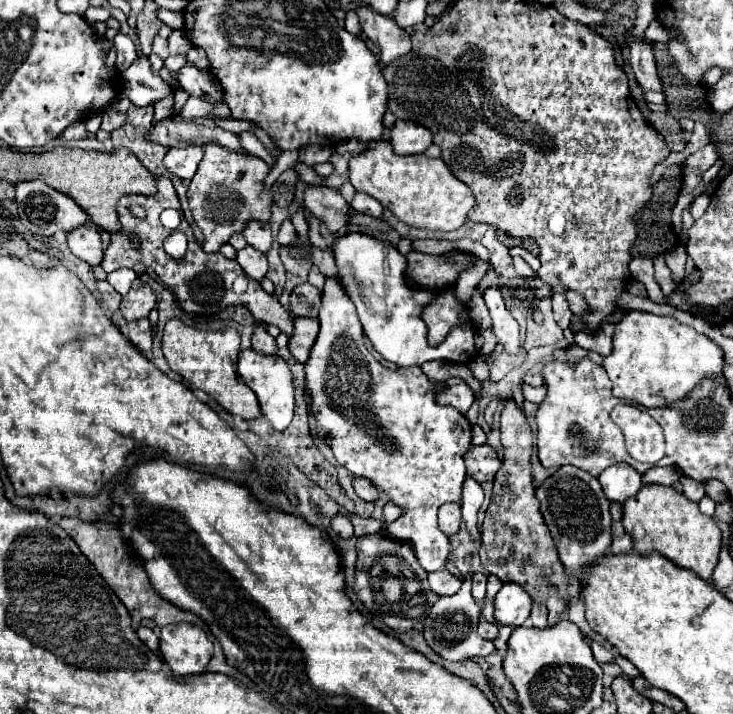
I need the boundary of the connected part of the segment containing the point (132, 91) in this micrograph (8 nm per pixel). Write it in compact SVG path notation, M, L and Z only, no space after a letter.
M138 57L126 71L122 71L122 93L132 105L148 107L174 91L160 73L152 71L148 57Z

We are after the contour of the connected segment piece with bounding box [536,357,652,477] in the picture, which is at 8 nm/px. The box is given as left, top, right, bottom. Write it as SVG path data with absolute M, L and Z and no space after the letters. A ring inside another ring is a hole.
M588 357L576 361L550 359L544 365L544 385L546 397L538 405L536 425L538 459L546 469L574 465L598 477L606 467L620 461L632 465L638 473L646 473L652 467L652 463L638 463L628 455L624 435L620 427L610 419L612 407L622 401L612 395L608 375L600 365L592 363ZM574 429L580 429L580 435L574 437Z

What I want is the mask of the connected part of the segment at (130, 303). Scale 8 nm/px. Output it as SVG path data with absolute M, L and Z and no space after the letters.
M140 279L132 283L132 289L124 295L120 311L126 317L126 321L138 321L148 317L148 313L156 307L156 293L152 287Z

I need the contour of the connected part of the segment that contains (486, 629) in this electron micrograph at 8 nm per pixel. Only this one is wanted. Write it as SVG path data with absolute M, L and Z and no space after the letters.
M480 621L480 625L478 625L478 635L484 637L484 639L494 641L496 635L498 635L498 625L496 625L496 623L488 623L488 621Z

